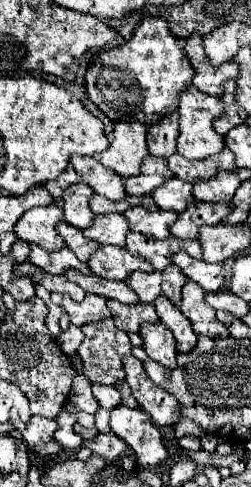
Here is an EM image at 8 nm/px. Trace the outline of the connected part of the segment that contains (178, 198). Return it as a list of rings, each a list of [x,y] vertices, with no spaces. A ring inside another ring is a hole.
[[[172,177],[170,181],[166,181],[158,189],[154,189],[152,199],[160,209],[170,209],[170,211],[182,213],[192,199],[192,185],[182,179]]]

